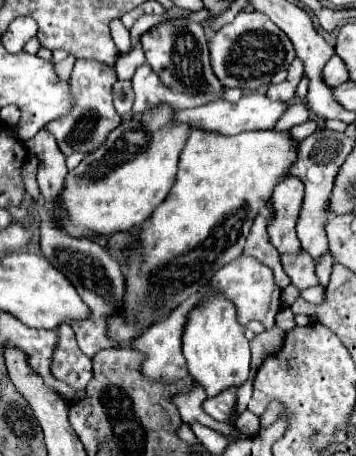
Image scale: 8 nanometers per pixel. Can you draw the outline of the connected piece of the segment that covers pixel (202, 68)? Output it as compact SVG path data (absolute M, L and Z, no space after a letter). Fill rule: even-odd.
M187 16L161 22L147 30L141 36L141 46L145 50L147 64L157 72L167 88L173 88L183 94L199 92L221 92L221 82L215 78L209 60L209 40L199 22L193 22Z

